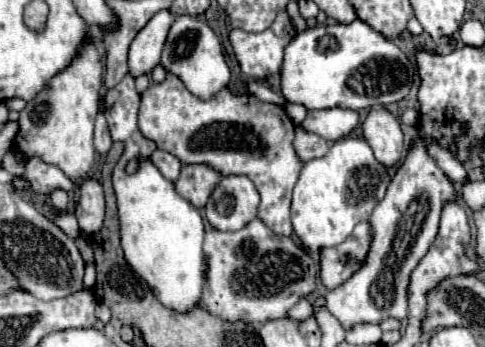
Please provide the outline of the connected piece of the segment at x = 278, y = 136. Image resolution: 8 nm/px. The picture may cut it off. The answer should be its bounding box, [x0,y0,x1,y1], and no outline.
[139,75,303,237]

